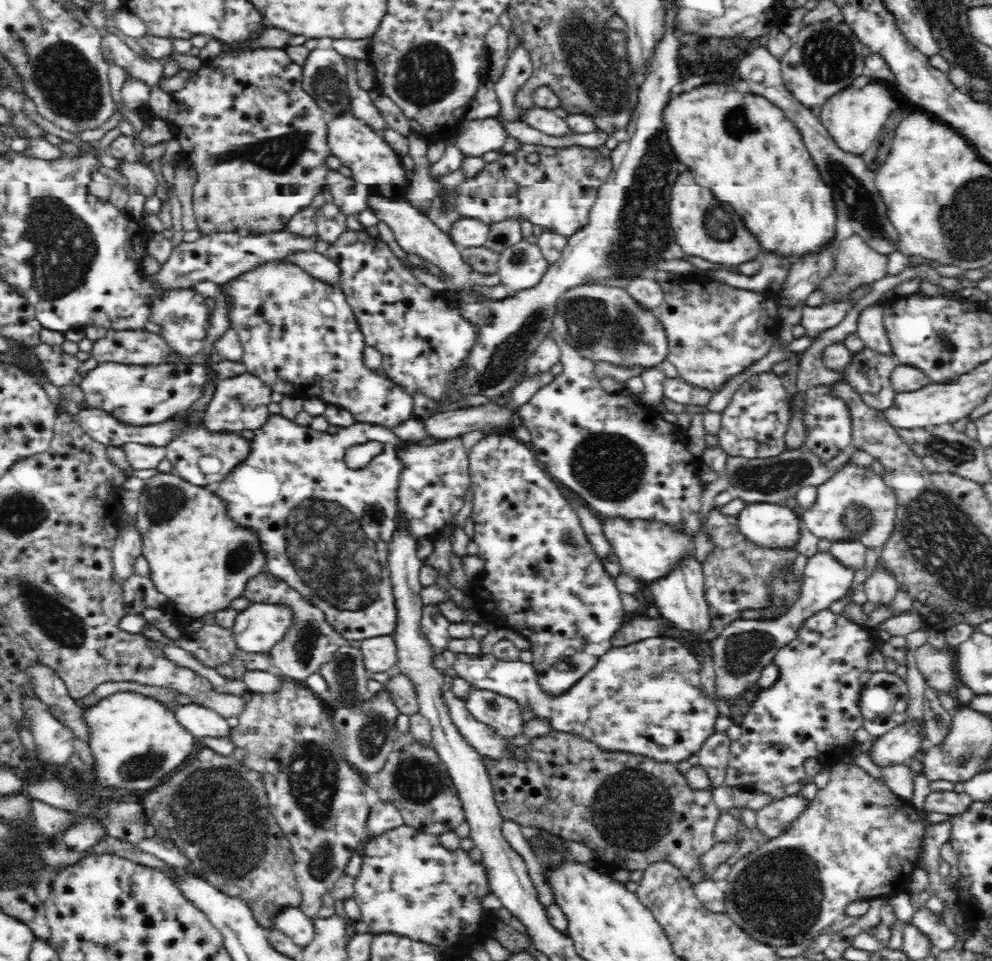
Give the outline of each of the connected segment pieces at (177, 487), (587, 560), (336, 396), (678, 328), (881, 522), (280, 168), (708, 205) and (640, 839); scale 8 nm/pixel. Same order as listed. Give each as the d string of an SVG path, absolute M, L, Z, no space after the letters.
M159 472L155 476L145 480L144 488L141 490L139 497L139 507L136 512L135 526L140 532L140 537L143 541L143 556L148 560L151 569L152 581L156 583L158 590L162 592L168 599L167 608L170 608L176 615L183 616L183 619L192 618L198 619L204 615L210 613L218 613L220 610L224 610L230 607L230 604L236 600L245 596L246 584L250 580L253 580L258 574L266 572L267 555L263 548L261 537L258 530L254 528L247 528L246 525L241 525L237 520L234 520L229 513L229 504L226 503L226 499L218 492L212 492L206 487L196 486L195 484L187 483L180 475L174 472Z
M490 434L482 437L469 452L470 474L472 477L472 513L470 520L474 522L475 535L473 542L478 545L480 551L477 556L484 561L484 571L482 576L471 584L470 604L479 612L481 616L489 622L497 620L505 621L505 626L509 630L515 630L518 634L525 636L531 642L533 652L532 669L536 673L536 681L540 685L540 691L548 696L560 696L571 690L574 684L578 683L599 661L605 652L613 647L613 638L618 630L622 628L625 611L623 610L620 592L616 589L615 580L606 572L602 564L602 558L594 551L592 544L584 533L577 509L574 508L572 501L569 500L566 488L559 485L549 477L534 456L518 438L507 435Z
M272 259L231 278L220 285L227 298L227 319L242 344L241 361L246 370L265 382L272 392L285 396L319 398L352 412L357 422L368 422L391 428L413 416L412 396L386 377L363 365L364 337L357 320L338 286L313 277L301 266Z
M713 282L713 288L707 287L702 292L686 292L684 296L674 296L672 288L661 306L656 308L668 337L667 360L676 366L679 376L688 384L717 393L731 378L768 353L778 329L779 306L779 302L765 293L739 289L726 283Z
M847 461L840 467L832 478L817 486L817 497L807 510L802 512L802 519L808 525L810 533L814 533L819 539L827 539L830 542L844 540L844 534L850 532L851 537L860 540L866 550L883 549L894 530L895 512L897 511L896 493L884 482L882 476L874 472L871 466L860 466L856 462Z
M257 49L238 53L220 52L208 64L192 71L184 88L171 95L170 112L165 122L171 127L174 139L179 141L181 150L188 154L193 168L200 173L196 176L192 189L194 220L197 230L202 234L222 231L238 232L238 230L256 233L264 231L264 234L268 234L268 232L286 230L286 223L293 217L293 214L310 206L321 188L325 186L325 176L328 170L326 159L331 155L327 139L328 118L323 108L303 88L303 66L295 64L284 49Z
M690 171L679 172L673 182L670 196L670 224L676 235L676 242L686 256L700 256L714 264L737 267L761 254L761 240L746 228L742 215L730 204L714 198L708 188L694 182Z
M556 729L551 730L547 735L532 739L528 745L524 746L524 749L528 751L528 760L516 760L509 754L504 756L502 760L492 760L487 756L482 758L487 768L495 803L500 809L502 820L512 820L526 830L546 828L566 840L573 840L586 845L587 848L592 849L597 854L599 865L605 869L644 870L654 861L666 860L678 867L684 873L684 876L687 876L690 882L694 884L707 879L705 865L702 864L700 856L714 846L714 830L720 810L716 806L710 790L690 788L685 775L680 772L676 763L662 762L654 759L654 757L635 755L629 752L606 751L606 749L594 743L592 739L586 739L585 736L578 733L556 731Z

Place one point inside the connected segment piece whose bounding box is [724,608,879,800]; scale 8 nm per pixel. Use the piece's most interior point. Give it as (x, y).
(812, 711)

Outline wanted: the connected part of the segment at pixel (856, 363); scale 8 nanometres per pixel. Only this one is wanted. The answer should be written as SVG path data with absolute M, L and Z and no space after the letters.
M864 345L862 350L852 353L840 375L861 396L866 406L883 411L890 408L896 393L889 380L897 364L891 354Z

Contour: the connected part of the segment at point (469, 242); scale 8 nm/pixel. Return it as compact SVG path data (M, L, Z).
M462 216L452 223L450 236L459 248L479 247L489 239L491 225L477 218Z

